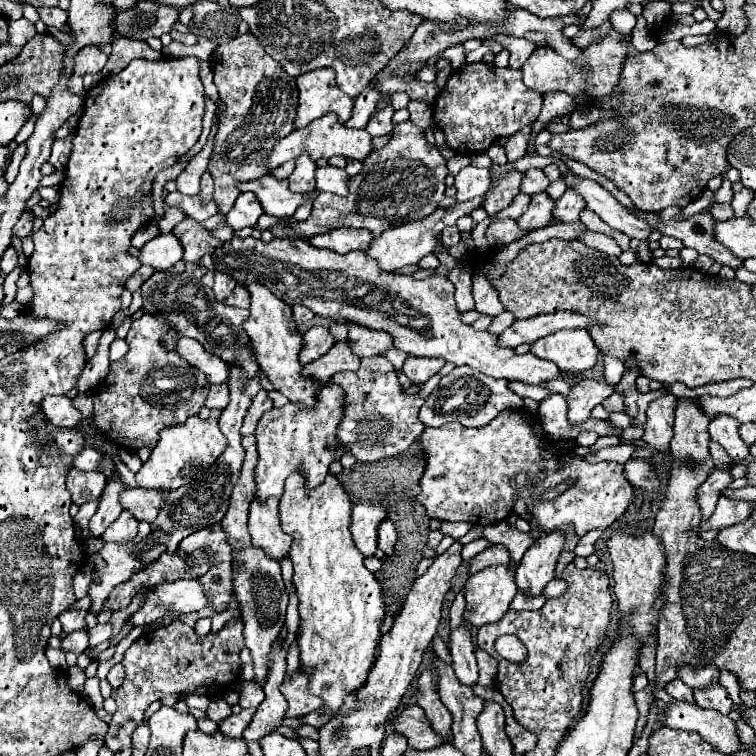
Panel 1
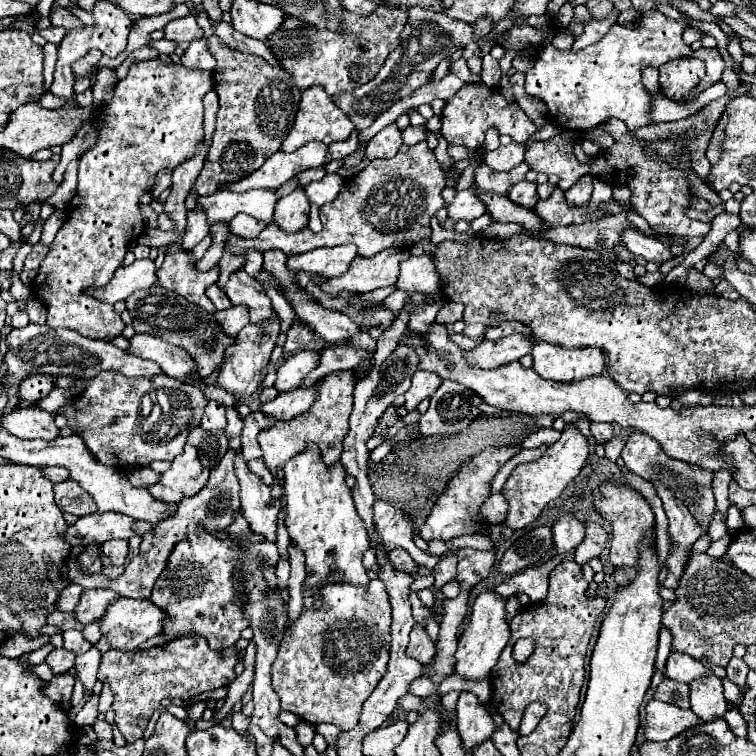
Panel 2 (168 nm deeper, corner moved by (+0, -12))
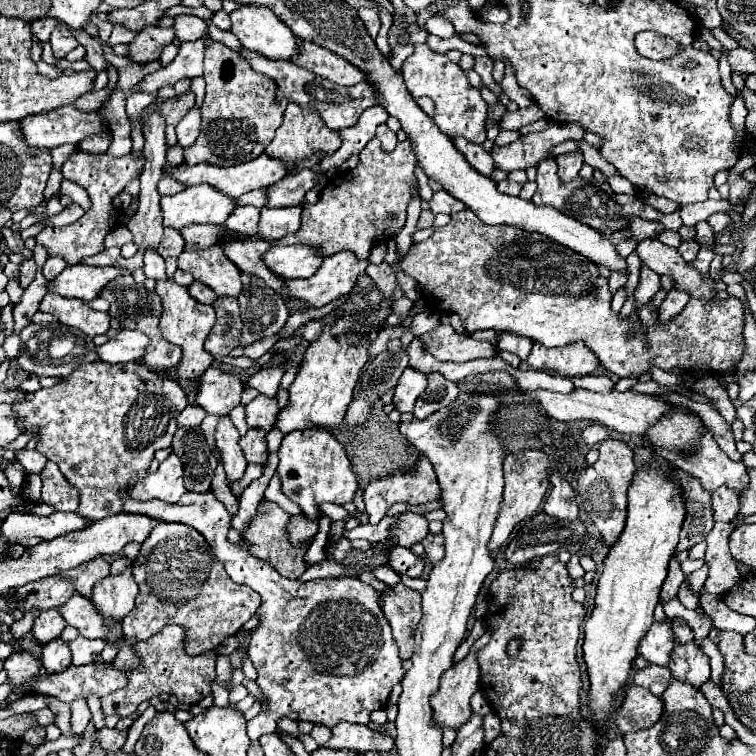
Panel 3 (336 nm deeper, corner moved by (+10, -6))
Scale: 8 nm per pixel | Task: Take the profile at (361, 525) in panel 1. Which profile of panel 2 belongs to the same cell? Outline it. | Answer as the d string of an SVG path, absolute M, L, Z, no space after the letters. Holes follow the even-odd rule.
M384 500L374 502L374 520L376 520L376 532L382 536L384 546L388 550L394 548L404 548L410 552L410 556L424 568L432 570L434 564L438 564L436 556L430 556L422 552L414 542L412 542L412 522L410 522L410 512L402 508L394 508L392 504Z

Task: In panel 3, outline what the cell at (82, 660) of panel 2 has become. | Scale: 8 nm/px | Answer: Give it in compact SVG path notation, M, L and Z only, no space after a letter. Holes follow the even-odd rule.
M82 698L74 700L72 702L72 734L80 736L86 728L86 724L90 722L90 718L92 716L90 716L90 710L86 706L86 700L82 700Z

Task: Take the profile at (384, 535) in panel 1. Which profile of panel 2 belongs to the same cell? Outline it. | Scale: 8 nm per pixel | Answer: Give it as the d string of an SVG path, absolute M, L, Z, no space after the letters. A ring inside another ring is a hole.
M394 548L390 554L388 554L388 558L394 562L394 566L398 568L398 570L402 570L402 572L406 572L406 574L416 574L418 572L418 564L410 558L410 554L406 552L406 550L402 550L402 548Z

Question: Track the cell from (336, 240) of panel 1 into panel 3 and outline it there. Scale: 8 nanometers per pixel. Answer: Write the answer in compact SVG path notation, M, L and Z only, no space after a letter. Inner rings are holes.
M272 246L264 254L266 266L282 278L310 278L322 264L322 256L314 246Z

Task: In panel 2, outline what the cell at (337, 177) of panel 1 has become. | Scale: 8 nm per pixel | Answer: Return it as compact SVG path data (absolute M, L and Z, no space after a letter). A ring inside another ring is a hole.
M326 174L322 180L306 184L306 186L304 186L304 194L306 194L306 198L308 198L312 204L322 206L322 204L332 202L332 200L338 196L338 192L340 192L340 188L342 188L342 182L344 182L344 180L342 180L338 174Z

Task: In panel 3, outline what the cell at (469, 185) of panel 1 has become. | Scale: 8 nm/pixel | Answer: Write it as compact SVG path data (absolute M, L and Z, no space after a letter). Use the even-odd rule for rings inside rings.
M440 190L440 192L434 192L434 196L430 200L430 210L434 214L440 214L440 212L442 214L456 214L456 212L466 210L466 206L458 198L448 194L446 190Z

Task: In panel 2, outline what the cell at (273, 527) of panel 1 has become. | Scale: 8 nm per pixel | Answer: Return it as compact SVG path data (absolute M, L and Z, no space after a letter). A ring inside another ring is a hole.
M242 454L234 460L236 478L240 482L240 506L252 532L266 536L268 542L276 542L276 516L280 512L280 500L272 496L272 488L266 486L246 466Z

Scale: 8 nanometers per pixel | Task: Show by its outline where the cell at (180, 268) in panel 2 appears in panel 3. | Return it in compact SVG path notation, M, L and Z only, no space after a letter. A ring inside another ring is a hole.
M158 280L156 282L156 292L162 298L164 304L164 312L160 318L160 328L162 328L162 336L170 342L182 348L182 360L180 360L180 370L178 370L178 380L180 386L186 390L190 404L194 402L194 392L196 392L196 384L198 384L198 376L210 366L210 362L214 360L206 350L204 350L204 340L214 324L214 308L200 304L198 300L194 300L188 294L188 286L180 286L174 280Z

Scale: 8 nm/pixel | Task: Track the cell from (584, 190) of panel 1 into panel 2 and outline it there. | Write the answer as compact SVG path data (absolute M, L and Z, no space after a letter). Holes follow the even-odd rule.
M626 230L626 232L622 234L622 240L624 240L624 246L628 246L628 250L630 250L634 256L642 256L642 258L648 260L648 262L664 264L664 262L670 262L670 260L674 258L670 246L662 244L662 242L656 240L656 238L644 236L644 234L638 232L638 230Z

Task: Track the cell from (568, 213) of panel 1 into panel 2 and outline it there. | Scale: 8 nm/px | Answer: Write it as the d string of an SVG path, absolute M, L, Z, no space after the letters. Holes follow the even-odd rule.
M576 182L566 192L566 200L572 206L586 206L590 202L590 196L592 196L592 184L590 182Z

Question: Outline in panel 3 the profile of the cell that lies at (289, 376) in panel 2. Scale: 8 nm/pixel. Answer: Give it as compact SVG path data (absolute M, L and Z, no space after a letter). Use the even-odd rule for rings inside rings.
M280 366L262 368L254 376L248 378L248 386L256 388L264 396L276 396L282 376L284 376L284 368L280 368Z

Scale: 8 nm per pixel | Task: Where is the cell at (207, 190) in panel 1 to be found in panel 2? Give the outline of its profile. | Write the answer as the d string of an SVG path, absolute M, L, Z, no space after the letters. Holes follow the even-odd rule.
M200 208L188 212L188 224L186 224L186 236L182 240L182 248L186 252L192 252L192 248L206 236L210 234L210 228L208 224L204 224L204 214L200 212Z

